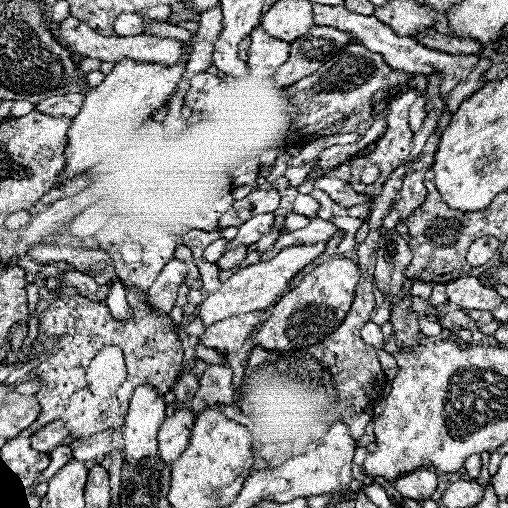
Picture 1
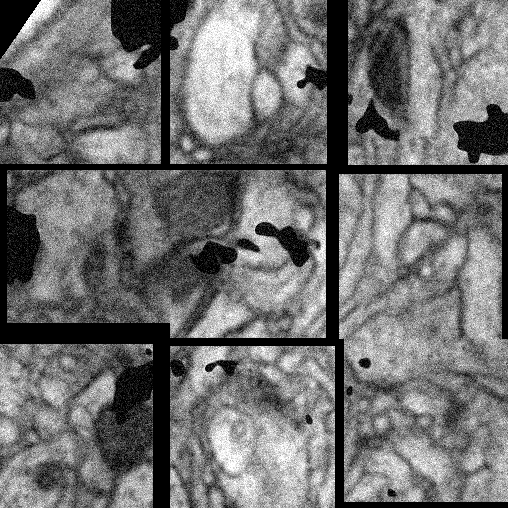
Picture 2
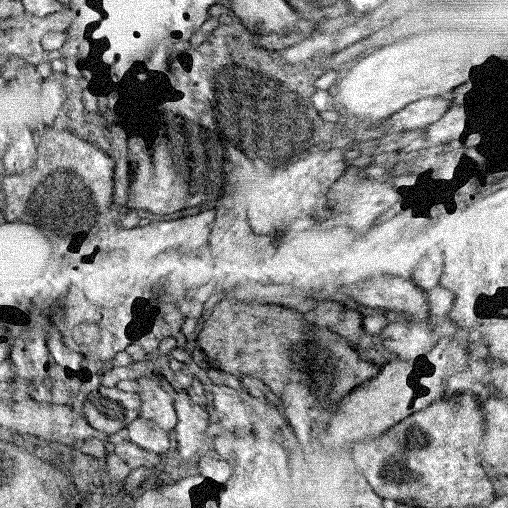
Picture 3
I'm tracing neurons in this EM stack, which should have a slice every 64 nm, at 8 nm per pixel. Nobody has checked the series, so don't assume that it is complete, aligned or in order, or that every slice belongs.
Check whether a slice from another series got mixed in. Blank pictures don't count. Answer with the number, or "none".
none

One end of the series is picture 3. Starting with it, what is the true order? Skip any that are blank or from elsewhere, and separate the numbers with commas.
3, 2, 1

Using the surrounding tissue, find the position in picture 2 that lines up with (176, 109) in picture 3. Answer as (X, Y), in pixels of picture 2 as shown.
(145, 259)

